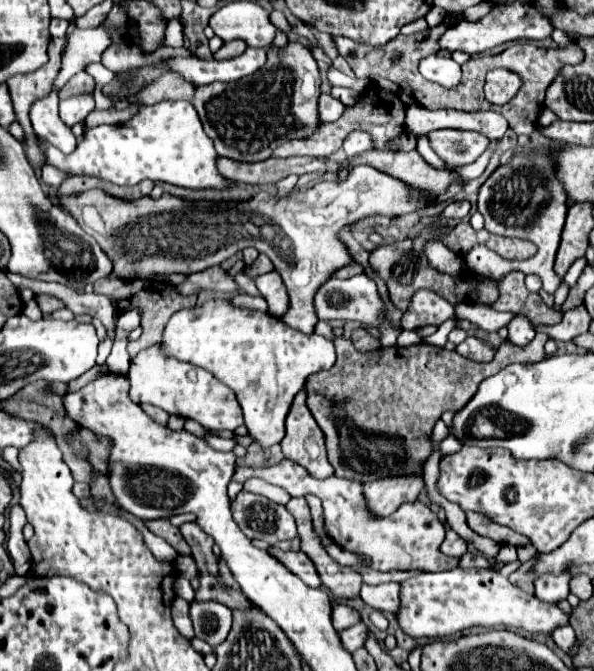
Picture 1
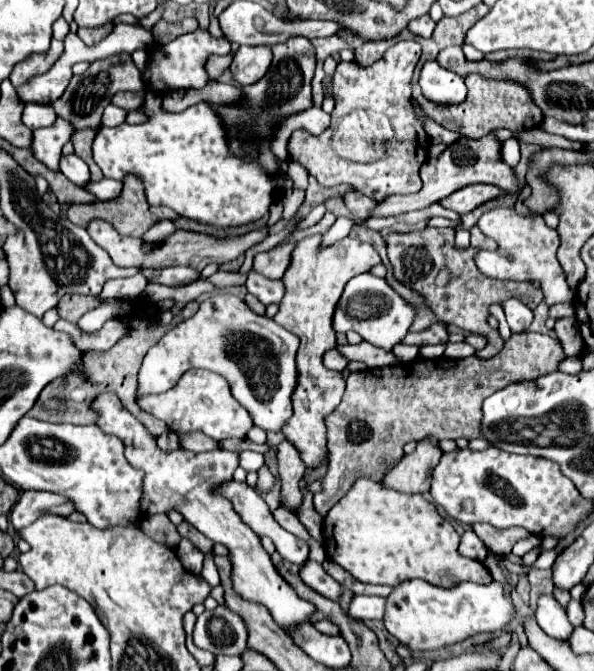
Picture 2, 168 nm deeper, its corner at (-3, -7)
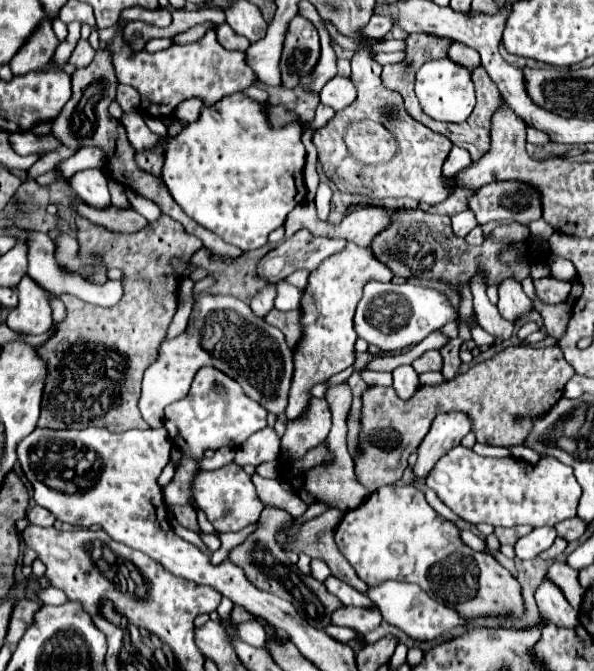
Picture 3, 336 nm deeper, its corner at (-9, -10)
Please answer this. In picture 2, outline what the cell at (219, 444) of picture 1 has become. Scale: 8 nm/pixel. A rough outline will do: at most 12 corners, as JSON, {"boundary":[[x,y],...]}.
{"boundary":[[251,450],[239,452],[239,466],[257,472],[263,456]]}

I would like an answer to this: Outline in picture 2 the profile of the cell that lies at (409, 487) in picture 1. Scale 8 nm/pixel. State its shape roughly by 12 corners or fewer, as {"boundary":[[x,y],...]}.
{"boundary":[[421,440],[381,484],[405,494],[429,492],[441,450]]}

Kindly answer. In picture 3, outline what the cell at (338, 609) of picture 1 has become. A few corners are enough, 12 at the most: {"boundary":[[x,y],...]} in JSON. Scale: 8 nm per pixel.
{"boundary":[[327,625],[325,633],[335,641],[351,643],[357,639],[357,631],[349,627]]}

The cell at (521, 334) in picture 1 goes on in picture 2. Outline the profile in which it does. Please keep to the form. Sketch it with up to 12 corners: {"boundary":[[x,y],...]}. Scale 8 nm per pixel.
{"boundary":[[519,300],[503,304],[513,334],[527,332],[533,312]]}

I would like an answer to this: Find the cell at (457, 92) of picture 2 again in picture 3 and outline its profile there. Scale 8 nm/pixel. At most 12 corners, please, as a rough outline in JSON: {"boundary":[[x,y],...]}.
{"boundary":[[449,57],[415,75],[423,111],[463,123],[475,107],[469,69]]}

